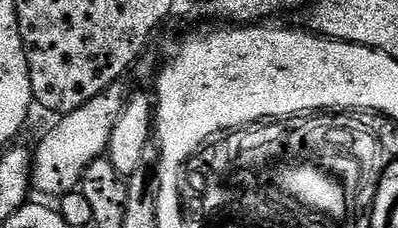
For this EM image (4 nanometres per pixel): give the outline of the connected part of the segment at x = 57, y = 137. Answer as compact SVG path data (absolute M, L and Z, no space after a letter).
M116 84L93 96L89 104L62 115L56 121L59 123L40 140L39 147L34 147L31 164L32 187L43 194L55 194L54 196L72 193L82 183L85 168L89 168L93 160L106 155L109 136L113 136L113 128L117 128L117 120L128 97L129 90L123 84Z

